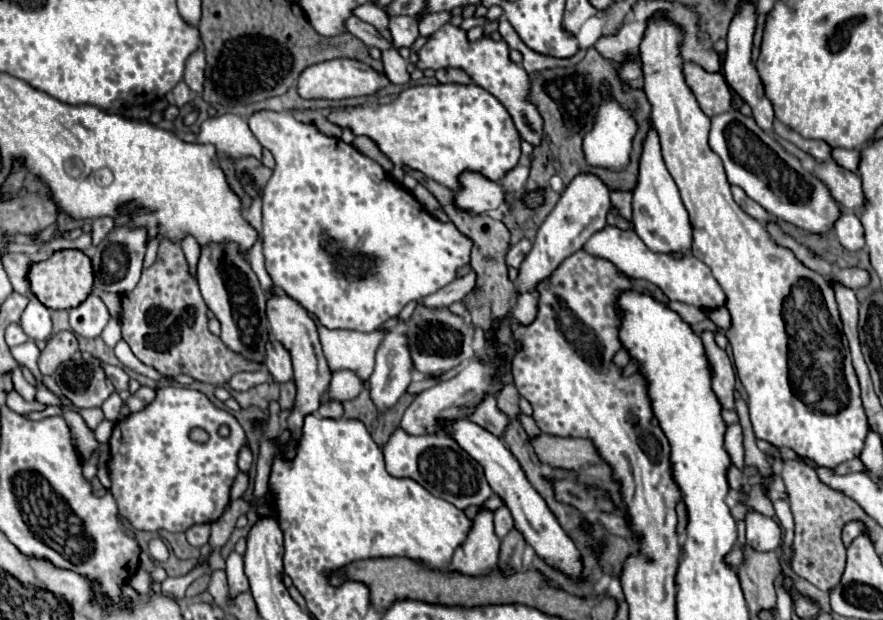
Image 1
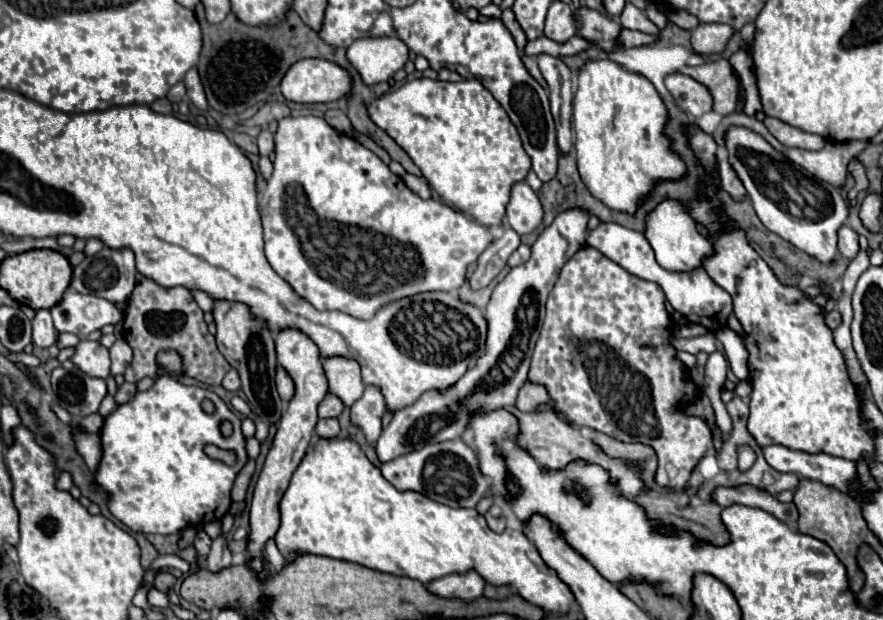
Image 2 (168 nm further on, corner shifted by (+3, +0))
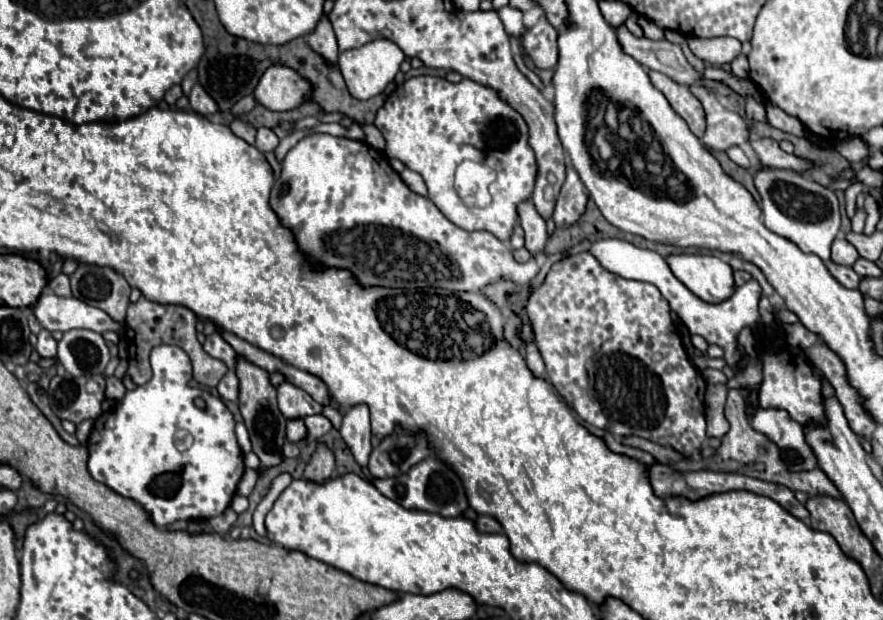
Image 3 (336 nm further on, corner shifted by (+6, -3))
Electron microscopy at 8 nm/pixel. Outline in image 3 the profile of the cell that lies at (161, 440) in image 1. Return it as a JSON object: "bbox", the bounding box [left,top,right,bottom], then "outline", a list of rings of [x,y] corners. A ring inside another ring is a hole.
{"bbox":[88,347,244,529],"outline":[[[154,347],[150,353],[150,365],[154,371],[152,379],[146,385],[128,391],[120,403],[104,411],[94,421],[94,429],[88,439],[88,471],[96,481],[108,485],[118,495],[142,505],[158,529],[164,529],[178,519],[196,521],[222,515],[244,473],[242,449],[234,435],[234,417],[218,397],[212,397],[208,391],[188,387],[186,381],[192,379],[192,367],[188,355],[180,347]],[[196,397],[206,401],[206,409],[198,409],[194,405]]]}

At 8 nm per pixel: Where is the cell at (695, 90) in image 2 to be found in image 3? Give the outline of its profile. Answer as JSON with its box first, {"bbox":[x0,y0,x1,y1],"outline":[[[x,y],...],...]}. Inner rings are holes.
{"bbox":[648,71,706,139],"outline":[[[650,71],[648,75],[650,75],[654,87],[664,93],[664,97],[668,99],[672,109],[688,123],[690,131],[700,139],[704,135],[704,127],[706,127],[702,103],[690,93],[690,89],[686,85],[680,85],[658,71]]]}

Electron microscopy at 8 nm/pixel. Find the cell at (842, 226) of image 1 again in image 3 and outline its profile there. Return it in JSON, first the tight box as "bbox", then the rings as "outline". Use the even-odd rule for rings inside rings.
{"bbox":[832,235,858,267],"outline":[[[842,235],[838,239],[834,239],[834,243],[832,243],[832,261],[850,267],[850,265],[854,265],[856,259],[858,259],[858,251],[852,243],[846,243],[846,239]]]}

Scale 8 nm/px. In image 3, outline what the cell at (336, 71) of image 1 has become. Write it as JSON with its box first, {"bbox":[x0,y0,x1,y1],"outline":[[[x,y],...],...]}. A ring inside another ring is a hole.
{"bbox":[254,65,310,111],"outline":[[[272,65],[262,75],[254,97],[272,111],[290,111],[310,101],[310,83],[286,65]]]}

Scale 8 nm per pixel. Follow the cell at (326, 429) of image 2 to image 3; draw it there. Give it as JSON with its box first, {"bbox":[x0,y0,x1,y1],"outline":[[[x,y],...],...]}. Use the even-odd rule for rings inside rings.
{"bbox":[304,443,336,481],"outline":[[[318,443],[316,451],[312,453],[304,469],[304,477],[310,481],[324,481],[334,475],[334,469],[336,469],[336,459],[332,449],[328,449],[324,443]]]}

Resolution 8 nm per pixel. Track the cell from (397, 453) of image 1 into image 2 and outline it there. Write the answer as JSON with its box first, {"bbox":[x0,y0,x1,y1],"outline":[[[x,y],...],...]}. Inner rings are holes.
{"bbox":[381,438,489,508],"outline":[[[461,438],[441,444],[429,444],[429,448],[409,452],[409,456],[399,456],[389,464],[381,464],[381,474],[401,492],[413,490],[451,508],[475,508],[475,504],[489,490],[489,482],[485,480],[485,476],[481,476],[481,470],[477,466],[475,450]]]}

